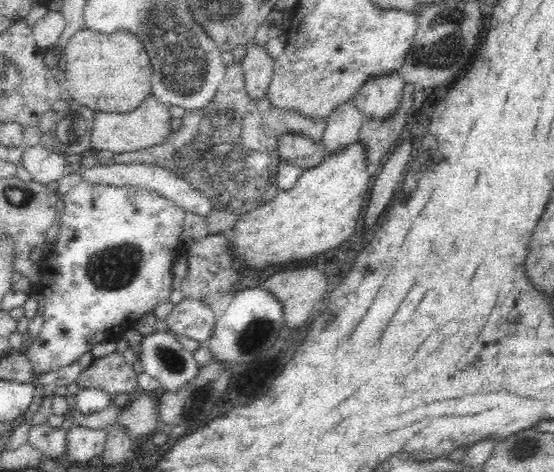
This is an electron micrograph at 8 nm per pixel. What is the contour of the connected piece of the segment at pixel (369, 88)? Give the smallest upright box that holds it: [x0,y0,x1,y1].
[353,72,405,120]

